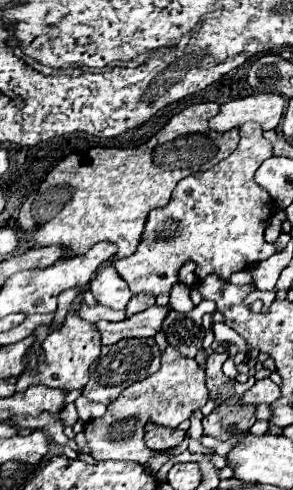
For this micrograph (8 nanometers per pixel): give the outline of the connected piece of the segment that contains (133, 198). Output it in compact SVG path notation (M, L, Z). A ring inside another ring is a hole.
M217 103L189 105L181 113L173 115L171 121L155 137L151 137L147 143L139 147L127 147L127 149L93 147L85 155L79 155L79 153L67 155L63 161L59 161L53 167L53 171L45 177L41 187L27 197L27 201L19 211L19 219L17 219L19 227L23 231L37 229L33 231L37 245L65 245L65 249L69 249L69 253L73 255L89 251L99 241L111 241L113 245L117 245L119 249L117 257L133 255L141 241L149 211L157 207L165 207L169 203L169 197L175 185L179 183L179 179L195 171L211 169L213 165L227 159L235 151L237 145L227 145L227 139L223 139L223 135L209 131L207 121L217 113L219 113ZM83 157L89 157L91 165L85 165Z

